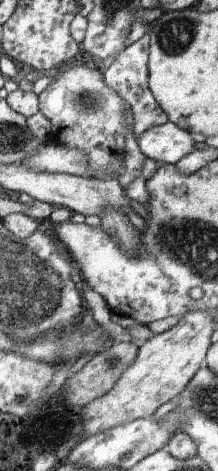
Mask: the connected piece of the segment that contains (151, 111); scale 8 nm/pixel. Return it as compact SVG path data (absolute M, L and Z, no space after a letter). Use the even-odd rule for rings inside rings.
M150 26L142 38L126 47L109 68L104 70L106 82L130 105L133 113L133 132L138 140L148 129L168 122L167 114L158 108L156 99L149 88L149 74L147 62L149 61L149 35Z

